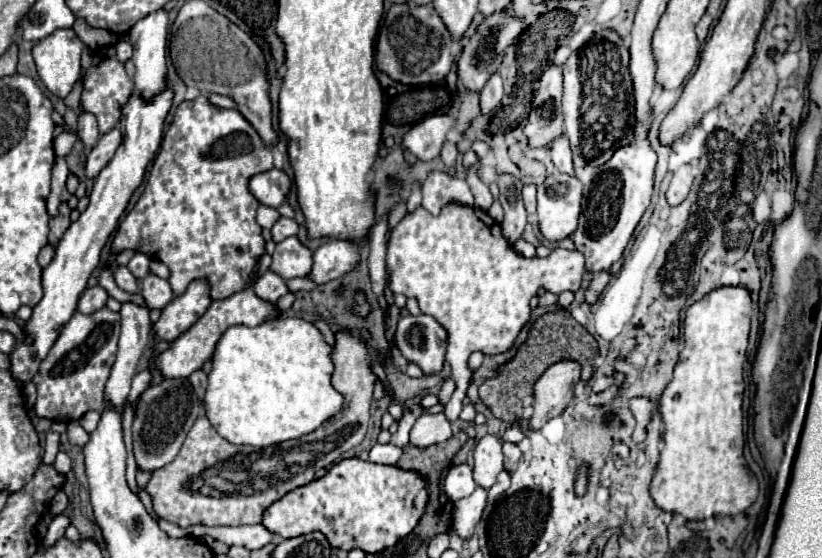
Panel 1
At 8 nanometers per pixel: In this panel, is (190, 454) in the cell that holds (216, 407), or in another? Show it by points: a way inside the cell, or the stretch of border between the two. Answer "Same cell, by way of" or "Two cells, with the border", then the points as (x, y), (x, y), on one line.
Two cells, with the border (202, 412), (205, 413), (215, 431), (222, 438), (225, 438), (232, 444), (245, 445), (251, 449)

